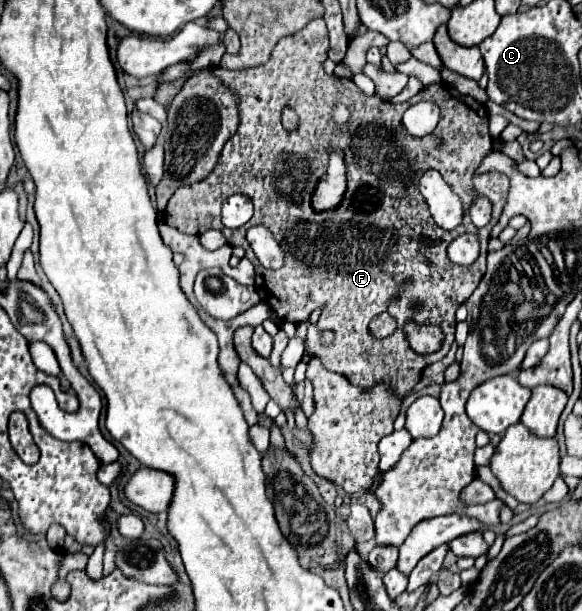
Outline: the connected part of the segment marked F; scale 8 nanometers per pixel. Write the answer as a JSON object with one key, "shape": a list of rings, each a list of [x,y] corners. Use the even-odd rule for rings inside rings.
{"shape":[[[316,18],[308,22],[300,32],[282,38],[274,48],[270,62],[264,66],[244,68],[244,70],[228,70],[222,66],[212,68],[212,74],[230,92],[238,96],[240,124],[236,134],[224,144],[214,170],[204,180],[194,184],[184,184],[174,192],[174,196],[170,198],[164,210],[164,220],[184,234],[200,236],[210,228],[222,230],[228,244],[242,246],[246,250],[246,258],[256,268],[258,294],[278,314],[278,318],[300,324],[300,322],[306,322],[316,308],[324,308],[318,324],[308,324],[308,350],[312,356],[322,360],[324,368],[328,368],[330,372],[344,374],[350,380],[350,384],[360,386],[362,390],[370,390],[374,388],[374,384],[386,384],[390,390],[394,390],[394,394],[398,394],[398,398],[404,398],[420,380],[422,370],[430,362],[442,360],[454,342],[454,328],[456,328],[454,314],[456,314],[456,308],[464,304],[468,296],[476,290],[478,282],[484,276],[488,236],[506,204],[508,178],[498,172],[476,174],[476,168],[480,166],[484,154],[492,150],[492,138],[488,134],[488,114],[480,102],[476,102],[470,96],[462,96],[454,86],[450,88],[448,84],[434,84],[434,86],[426,86],[412,100],[404,104],[390,104],[386,100],[380,100],[378,96],[366,96],[350,78],[328,76],[322,66],[326,62],[326,54],[328,54],[328,30],[324,20]],[[420,100],[434,102],[436,106],[440,106],[440,112],[442,112],[442,118],[436,126],[436,134],[428,134],[424,138],[416,138],[408,134],[402,124],[402,114],[406,112],[406,108]],[[338,104],[344,104],[350,110],[350,122],[346,122],[344,126],[338,126],[330,120],[330,110],[336,108]],[[284,106],[290,106],[298,114],[296,130],[284,128],[282,124]],[[438,142],[444,142],[444,150],[436,148]],[[334,148],[340,148],[344,152],[348,186],[342,202],[336,208],[316,212],[312,208],[312,192],[316,190],[316,184],[320,182],[320,178],[326,174],[326,164],[328,164],[326,154]],[[428,168],[434,168],[444,176],[448,186],[460,196],[466,208],[470,206],[468,188],[476,188],[478,194],[488,196],[494,204],[494,214],[490,224],[484,228],[476,228],[470,222],[470,228],[456,228],[456,230],[444,230],[436,226],[436,222],[428,212],[428,204],[418,190],[418,178]],[[232,194],[246,194],[254,202],[254,216],[246,226],[236,230],[228,230],[220,222],[220,206]],[[258,224],[268,226],[284,250],[284,266],[278,270],[264,268],[260,272],[260,264],[246,240],[246,230]],[[466,232],[478,232],[480,256],[474,264],[460,266],[448,258],[446,248],[450,246],[452,240],[456,240],[460,234],[466,234]],[[438,238],[444,238],[444,242],[434,244]],[[408,276],[414,278],[414,288],[404,290],[398,302],[386,304],[388,296],[396,292],[400,280]],[[384,310],[388,310],[388,314],[394,316],[398,328],[392,336],[374,338],[368,326]],[[406,320],[416,320],[418,324],[438,324],[438,328],[444,332],[442,348],[432,356],[416,354],[408,346],[402,334],[402,324]],[[320,328],[330,328],[336,332],[336,340],[332,346],[320,344],[318,340]]]}

